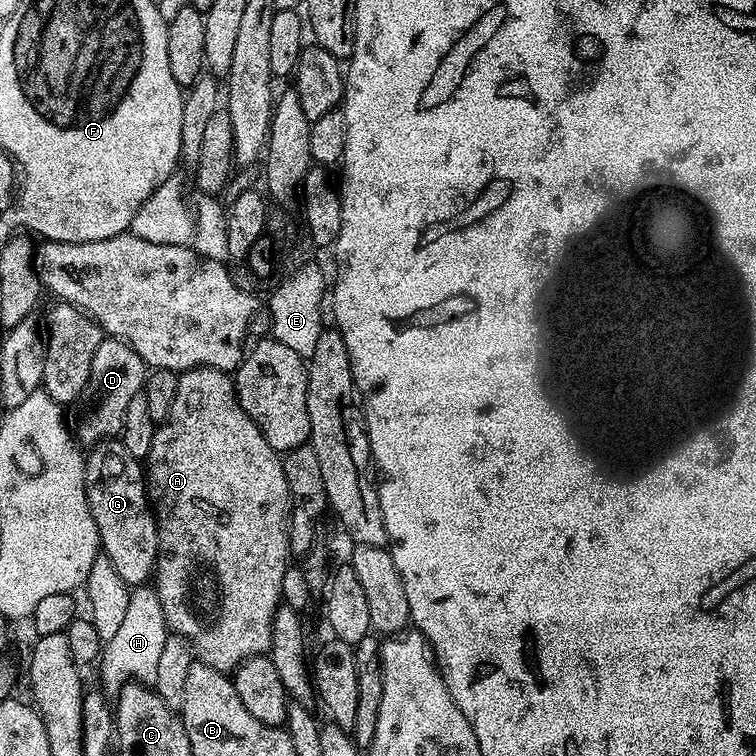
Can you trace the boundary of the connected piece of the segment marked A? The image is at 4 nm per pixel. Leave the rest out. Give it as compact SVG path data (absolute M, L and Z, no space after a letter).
M190 368L177 375L178 390L174 394L174 402L170 406L170 414L154 434L154 442L150 442L150 454L146 458L146 491L150 507L156 518L156 566L154 569L154 587L162 614L166 618L169 629L191 646L195 659L201 664L209 664L214 670L228 674L251 656L263 656L271 646L271 626L275 612L281 606L282 574L290 567L288 550L288 529L286 521L290 516L290 501L286 474L281 453L275 452L266 442L262 430L240 408L236 397L236 385L233 377L216 368Z

